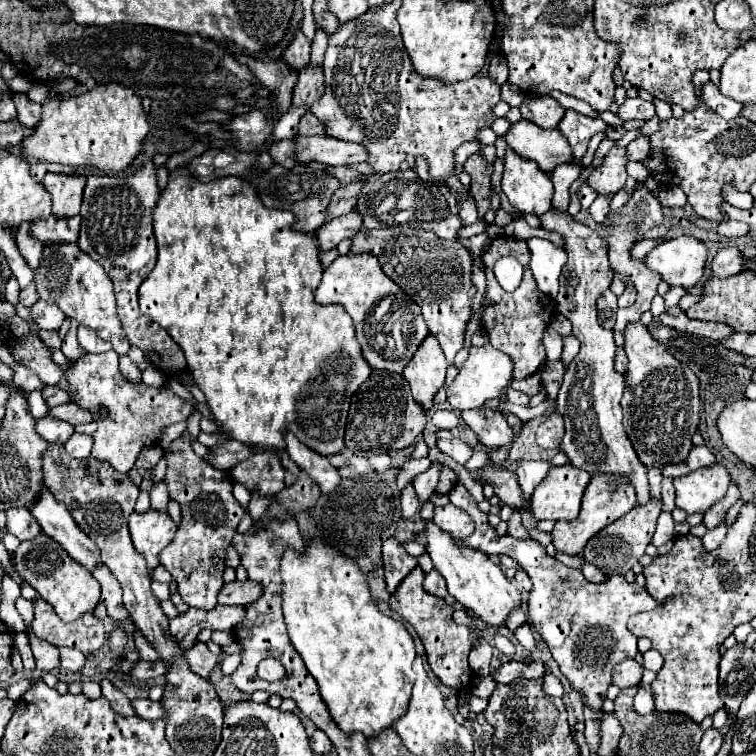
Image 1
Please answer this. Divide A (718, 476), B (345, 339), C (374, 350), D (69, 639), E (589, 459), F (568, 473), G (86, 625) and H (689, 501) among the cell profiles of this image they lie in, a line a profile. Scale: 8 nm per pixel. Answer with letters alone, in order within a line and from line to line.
A H
B
C
D G
E
F

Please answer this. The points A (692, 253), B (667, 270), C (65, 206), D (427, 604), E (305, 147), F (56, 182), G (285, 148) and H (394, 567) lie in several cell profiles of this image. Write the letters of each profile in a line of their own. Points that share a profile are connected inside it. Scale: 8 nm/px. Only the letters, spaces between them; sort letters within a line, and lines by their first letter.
A B
C F
D
E
G
H

